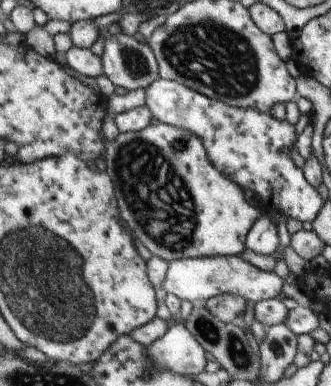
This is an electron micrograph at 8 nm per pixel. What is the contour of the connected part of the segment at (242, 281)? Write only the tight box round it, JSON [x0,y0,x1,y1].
[163,256,283,304]

